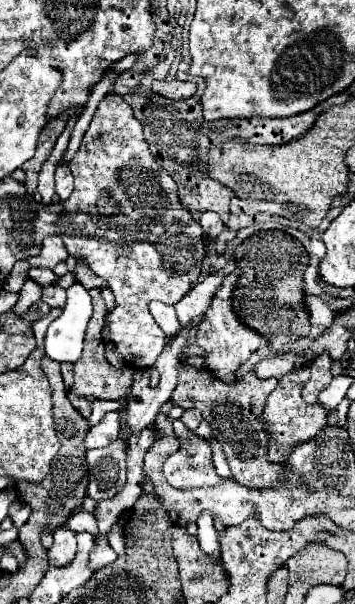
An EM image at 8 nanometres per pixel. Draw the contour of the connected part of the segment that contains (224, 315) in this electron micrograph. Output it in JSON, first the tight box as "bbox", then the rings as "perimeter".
{"bbox":[197,271,263,383],"perimeter":[[[233,271],[227,281],[221,283],[221,287],[215,291],[211,307],[203,313],[203,319],[197,325],[197,345],[205,351],[205,361],[209,365],[209,369],[215,373],[217,379],[225,381],[225,383],[233,383],[237,377],[237,369],[249,359],[249,355],[253,351],[257,351],[263,345],[263,337],[255,331],[251,331],[249,327],[245,327],[235,311],[233,311],[233,291],[235,291],[235,283],[239,279],[239,271]]]}

